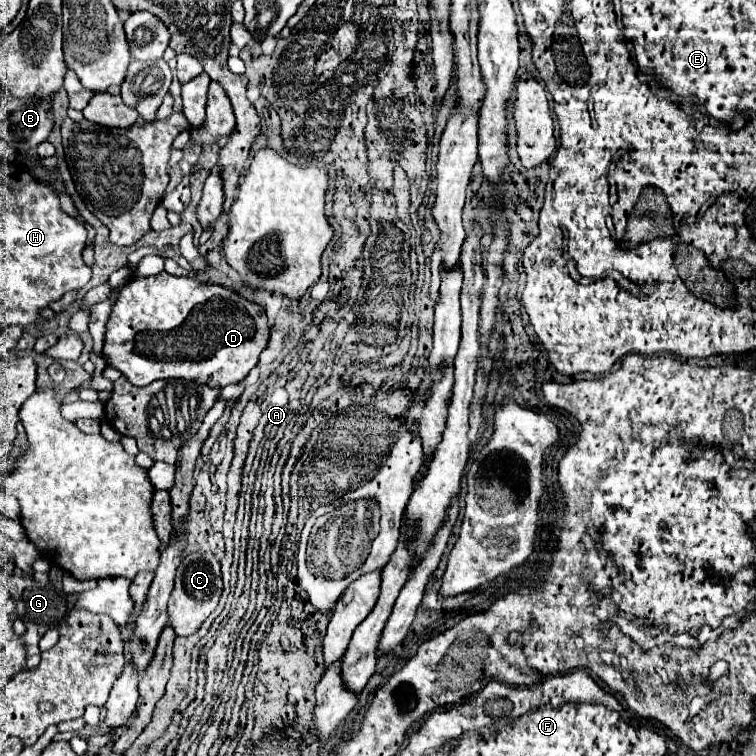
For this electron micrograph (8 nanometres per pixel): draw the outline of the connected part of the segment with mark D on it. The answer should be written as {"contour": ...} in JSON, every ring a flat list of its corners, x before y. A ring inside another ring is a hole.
{"contour":[[167,272,147,278,133,278,121,288,119,300,107,322,105,346,107,364,115,366,135,386,147,386,159,378,183,378,211,388,223,388,227,384,241,382,251,368,259,362,259,354,269,342,269,328,265,310,253,302,239,298,235,292,217,286,203,284,187,278,177,278]]}

